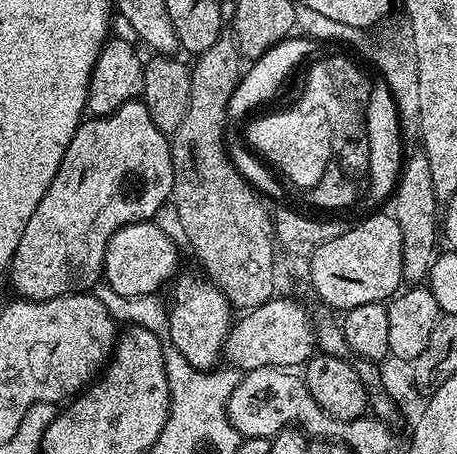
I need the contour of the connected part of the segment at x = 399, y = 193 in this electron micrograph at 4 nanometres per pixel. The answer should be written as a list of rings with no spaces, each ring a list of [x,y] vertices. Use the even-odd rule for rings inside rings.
[[[415,152],[402,163],[399,180],[389,202],[389,213],[401,228],[401,264],[403,281],[419,284],[431,271],[437,253],[435,245],[441,242],[441,203],[433,192],[433,172],[429,172],[429,160],[422,152]]]

